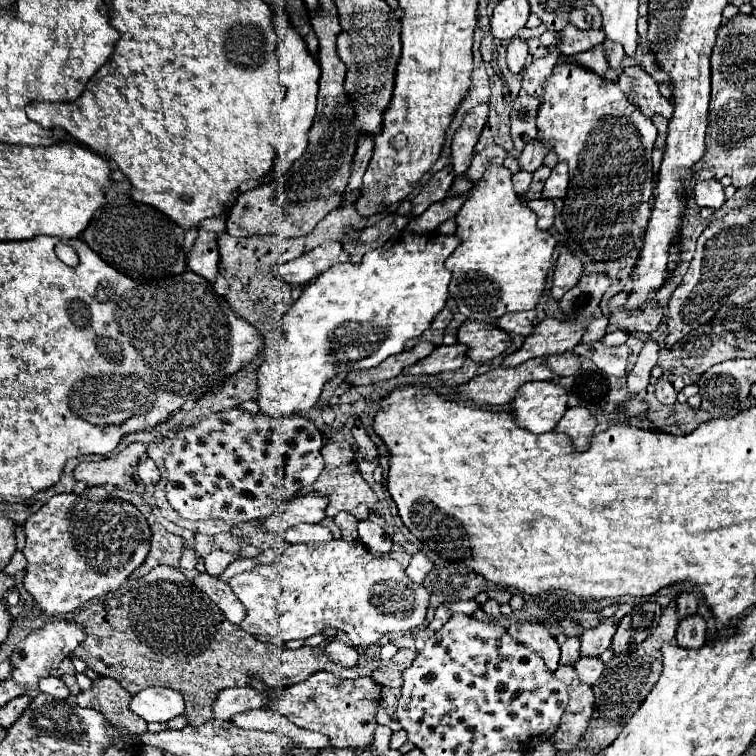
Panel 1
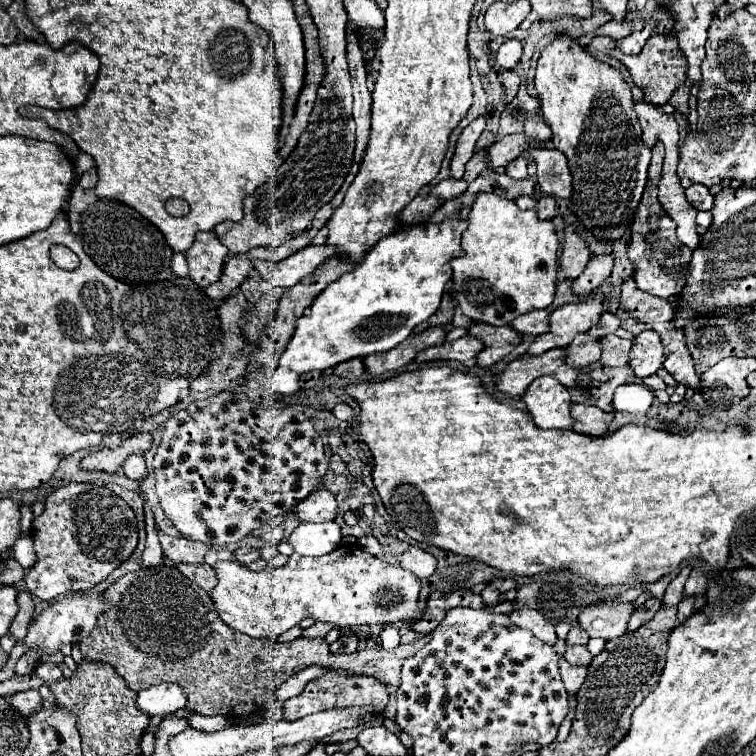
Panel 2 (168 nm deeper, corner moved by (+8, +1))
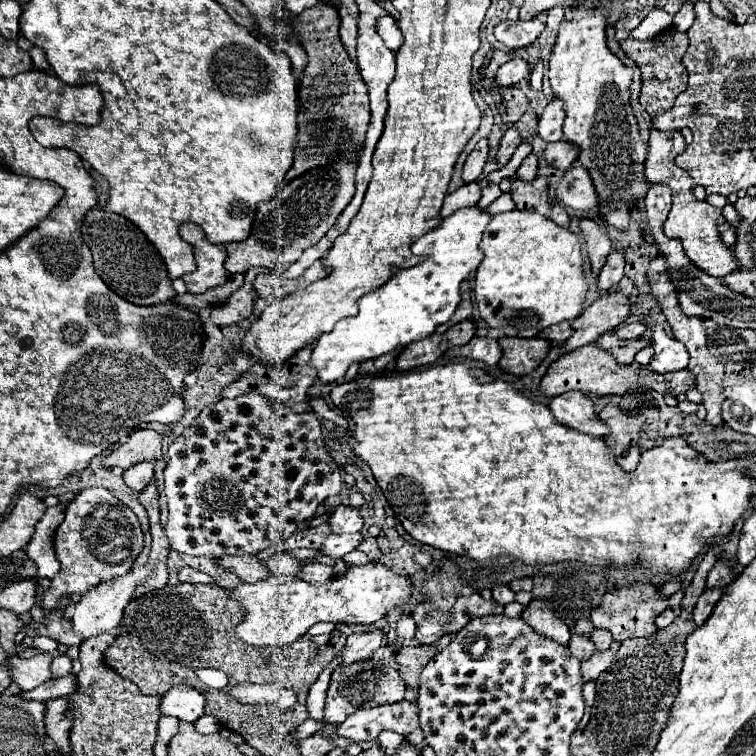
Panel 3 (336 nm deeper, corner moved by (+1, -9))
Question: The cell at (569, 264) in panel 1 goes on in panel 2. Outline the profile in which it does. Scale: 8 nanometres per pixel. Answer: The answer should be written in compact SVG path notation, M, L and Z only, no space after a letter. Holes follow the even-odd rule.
M571 225L567 229L563 255L561 255L561 269L569 277L569 281L577 279L583 273L585 265L589 263L589 259L591 259L591 251L587 247L587 241Z

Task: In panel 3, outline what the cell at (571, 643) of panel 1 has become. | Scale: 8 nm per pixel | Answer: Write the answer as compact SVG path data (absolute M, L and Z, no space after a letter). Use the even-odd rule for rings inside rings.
M594 629L590 633L590 641L596 645L596 651L606 651L610 647L610 643L612 643L610 633L608 631L602 631L602 629Z

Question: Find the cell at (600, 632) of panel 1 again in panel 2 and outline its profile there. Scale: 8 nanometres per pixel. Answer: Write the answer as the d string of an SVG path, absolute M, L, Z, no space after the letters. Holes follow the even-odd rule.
M603 599L595 605L585 607L579 613L579 625L589 633L589 637L613 639L627 631L631 613L637 607L633 603L619 603L617 599Z

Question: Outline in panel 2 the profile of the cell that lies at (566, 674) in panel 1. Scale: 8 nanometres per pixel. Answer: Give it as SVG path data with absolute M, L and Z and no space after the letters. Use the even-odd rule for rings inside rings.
M561 659L561 661L559 661L559 669L561 669L561 677L563 677L563 683L565 683L565 687L567 687L569 695L575 695L575 693L579 691L581 683L585 681L585 677L587 677L587 673L589 673L589 669L587 669L587 667L571 665L571 663L567 663L565 659Z

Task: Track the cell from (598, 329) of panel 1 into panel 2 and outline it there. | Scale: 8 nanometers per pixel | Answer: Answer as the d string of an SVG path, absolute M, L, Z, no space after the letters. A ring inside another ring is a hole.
M603 313L603 319L593 329L589 329L589 335L593 335L593 337L605 337L609 333L615 333L619 329L619 325L621 325L621 321L619 321L617 315Z

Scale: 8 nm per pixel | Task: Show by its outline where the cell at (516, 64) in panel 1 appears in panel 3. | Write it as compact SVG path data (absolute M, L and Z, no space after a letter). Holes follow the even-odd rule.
M514 57L498 69L496 81L498 81L498 85L516 85L518 81L528 77L528 71L530 71L528 61L520 59L520 57Z

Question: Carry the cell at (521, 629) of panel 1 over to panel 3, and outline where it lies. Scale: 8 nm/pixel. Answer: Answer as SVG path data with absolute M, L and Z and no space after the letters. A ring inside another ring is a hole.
M532 601L524 611L522 619L542 637L554 639L560 645L568 645L570 641L570 629L560 621L560 617L544 603L544 601Z

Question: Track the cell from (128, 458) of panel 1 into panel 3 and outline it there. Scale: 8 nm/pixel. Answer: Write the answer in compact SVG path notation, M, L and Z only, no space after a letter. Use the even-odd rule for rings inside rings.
M136 429L128 443L120 445L108 457L102 459L102 467L106 469L128 469L142 461L156 461L162 457L162 435L152 429Z

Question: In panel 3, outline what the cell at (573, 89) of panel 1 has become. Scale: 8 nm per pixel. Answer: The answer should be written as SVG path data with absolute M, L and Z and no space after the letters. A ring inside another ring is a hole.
M574 7L574 19L572 21L562 21L556 45L550 55L550 69L548 69L548 79L550 87L554 91L556 99L564 101L564 111L566 111L566 121L564 121L564 139L580 147L578 161L582 167L588 169L590 179L594 183L596 195L598 195L598 207L600 215L598 219L624 231L628 229L630 215L636 209L638 201L648 193L650 183L646 181L644 175L644 161L648 147L640 137L638 121L634 117L632 105L630 105L630 83L632 83L632 69L620 63L616 55L612 55L606 47L606 15L600 9L584 9L584 7Z

